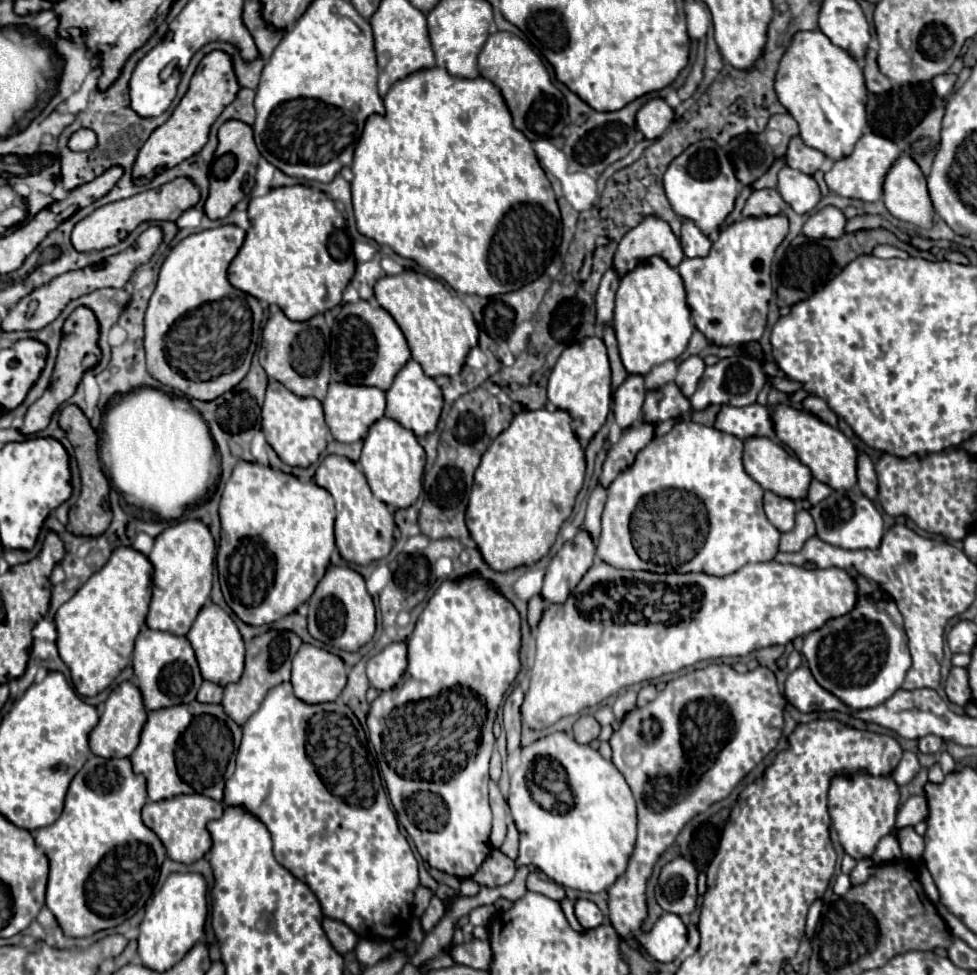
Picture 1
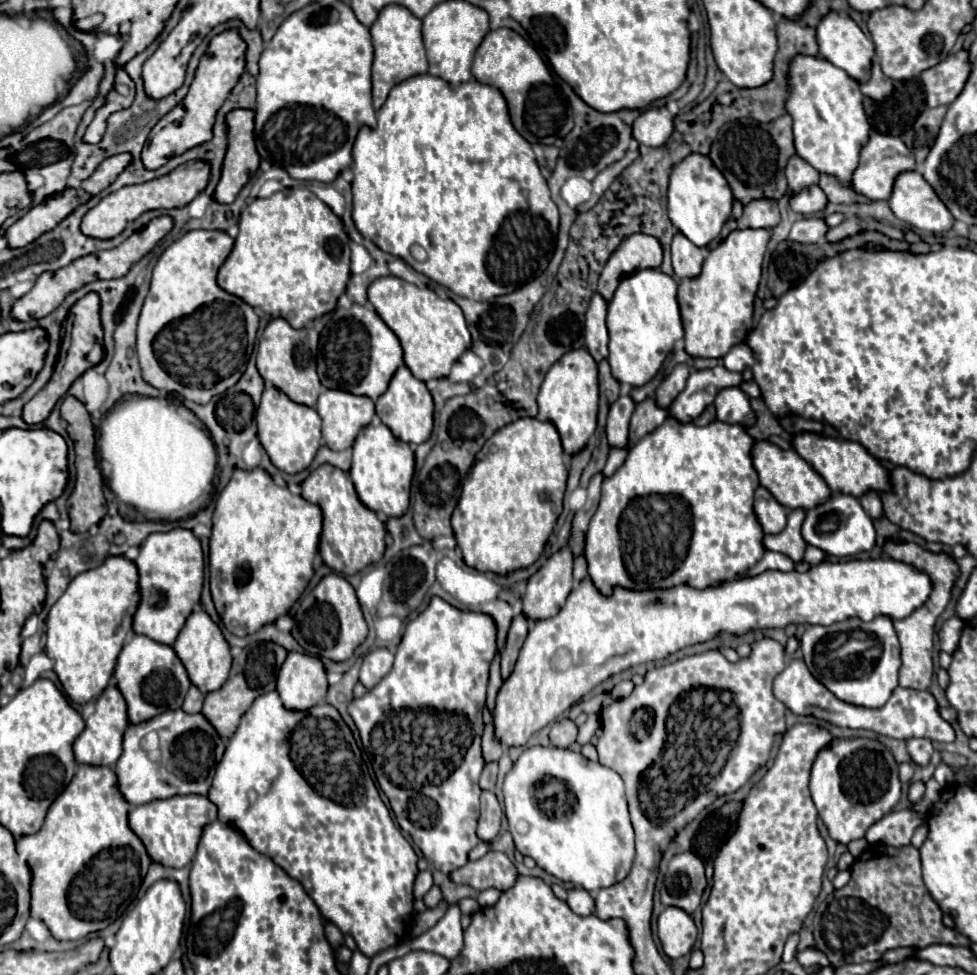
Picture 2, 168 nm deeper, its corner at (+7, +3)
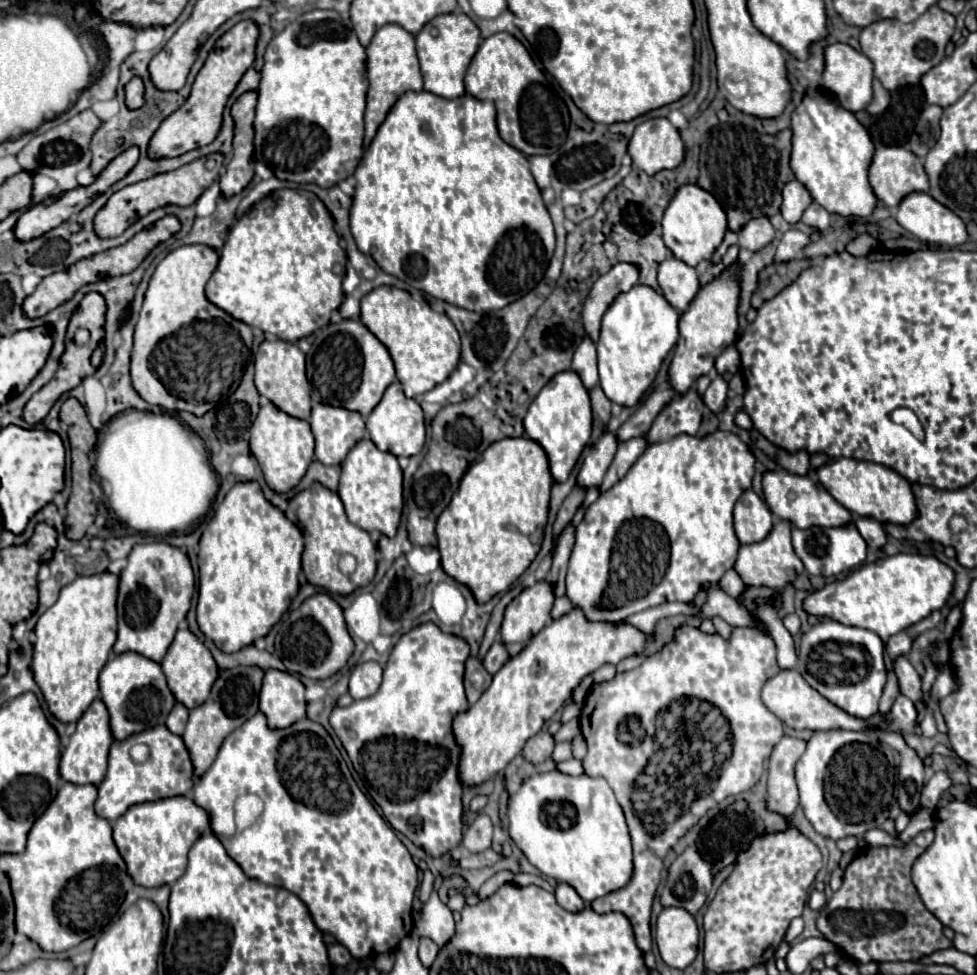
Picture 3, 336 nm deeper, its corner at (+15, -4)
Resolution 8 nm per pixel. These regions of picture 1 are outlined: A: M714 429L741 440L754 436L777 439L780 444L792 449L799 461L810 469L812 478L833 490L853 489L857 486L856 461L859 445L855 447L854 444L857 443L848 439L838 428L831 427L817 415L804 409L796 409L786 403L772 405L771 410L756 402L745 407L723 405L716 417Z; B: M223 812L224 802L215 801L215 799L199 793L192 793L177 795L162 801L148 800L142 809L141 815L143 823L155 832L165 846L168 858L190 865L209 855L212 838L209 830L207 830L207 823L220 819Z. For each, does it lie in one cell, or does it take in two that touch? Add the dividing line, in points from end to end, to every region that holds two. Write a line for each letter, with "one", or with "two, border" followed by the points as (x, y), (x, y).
A: two, border (770, 410), (770, 421), (776, 438)
B: one

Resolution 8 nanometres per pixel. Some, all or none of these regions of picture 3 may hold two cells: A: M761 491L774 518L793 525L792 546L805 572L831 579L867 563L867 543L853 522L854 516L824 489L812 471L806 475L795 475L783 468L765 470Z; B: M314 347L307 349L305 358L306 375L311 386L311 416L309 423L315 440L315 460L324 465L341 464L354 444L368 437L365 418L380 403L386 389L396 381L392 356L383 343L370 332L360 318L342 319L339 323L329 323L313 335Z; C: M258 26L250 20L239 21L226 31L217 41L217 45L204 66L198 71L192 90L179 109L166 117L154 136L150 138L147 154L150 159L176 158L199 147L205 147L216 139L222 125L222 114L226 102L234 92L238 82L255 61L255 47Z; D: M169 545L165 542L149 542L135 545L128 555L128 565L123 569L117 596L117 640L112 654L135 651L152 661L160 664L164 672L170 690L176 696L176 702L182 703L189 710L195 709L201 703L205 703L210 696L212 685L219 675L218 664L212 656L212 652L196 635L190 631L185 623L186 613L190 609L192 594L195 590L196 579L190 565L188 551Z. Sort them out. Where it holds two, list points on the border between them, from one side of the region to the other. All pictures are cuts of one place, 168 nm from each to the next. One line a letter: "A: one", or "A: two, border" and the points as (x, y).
A: two, border (852, 520), (850, 519), (836, 526), (813, 525), (804, 528), (793, 527)
B: two, border (312, 403), (323, 402), (333, 406), (343, 406), (350, 410), (356, 410), (364, 418)
C: one
D: two, border (184, 623), (182, 622), (176, 628), (165, 654), (158, 663)

